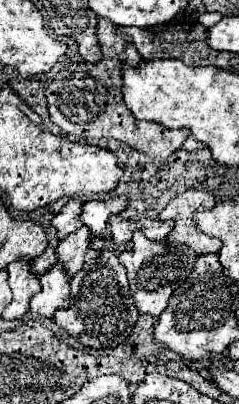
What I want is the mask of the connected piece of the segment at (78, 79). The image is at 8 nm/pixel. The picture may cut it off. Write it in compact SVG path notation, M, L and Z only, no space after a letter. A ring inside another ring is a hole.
M116 42L116 44L102 44L102 60L96 64L70 62L64 70L60 70L56 74L56 78L46 88L50 120L56 126L60 126L66 134L76 136L76 138L114 138L114 140L128 144L130 148L134 148L138 152L144 152L146 156L168 158L172 152L176 152L184 144L184 140L190 136L190 130L188 128L168 130L168 128L162 128L158 123L136 120L132 116L132 112L128 110L128 106L124 104L124 98L122 98L122 66L124 64L134 66L134 64L140 64L140 60L142 60L140 54L136 54L136 48L130 42Z

